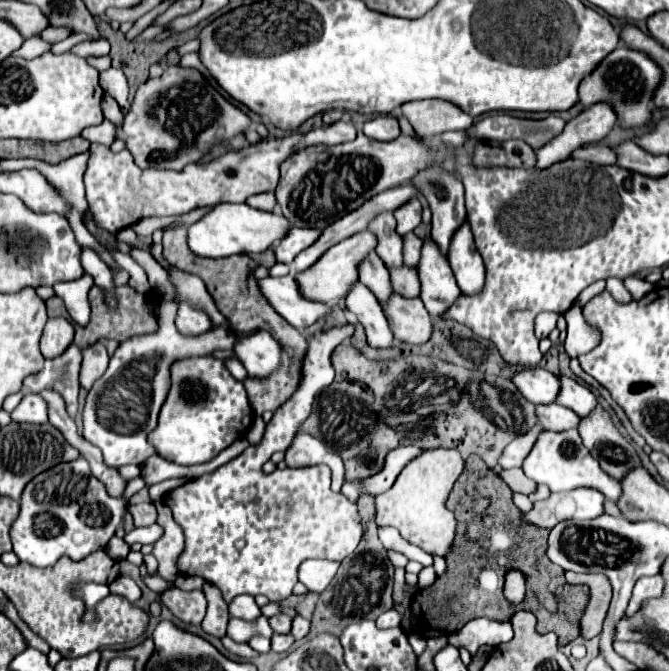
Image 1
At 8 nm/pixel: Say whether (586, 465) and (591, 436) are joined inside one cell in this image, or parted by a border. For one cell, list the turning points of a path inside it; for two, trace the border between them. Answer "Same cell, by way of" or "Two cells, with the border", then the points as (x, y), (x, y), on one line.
Two cells, with the border (578, 429), (584, 446), (600, 463), (600, 468), (606, 474), (619, 481)

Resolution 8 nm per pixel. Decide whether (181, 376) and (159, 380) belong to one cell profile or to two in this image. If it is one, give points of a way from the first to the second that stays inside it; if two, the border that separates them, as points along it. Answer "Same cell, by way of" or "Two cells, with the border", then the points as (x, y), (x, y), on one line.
Two cells, with the border (148, 434), (151, 434), (152, 430), (157, 426), (160, 410), (168, 397), (171, 388), (171, 367), (173, 367), (174, 362), (184, 358), (211, 355)

